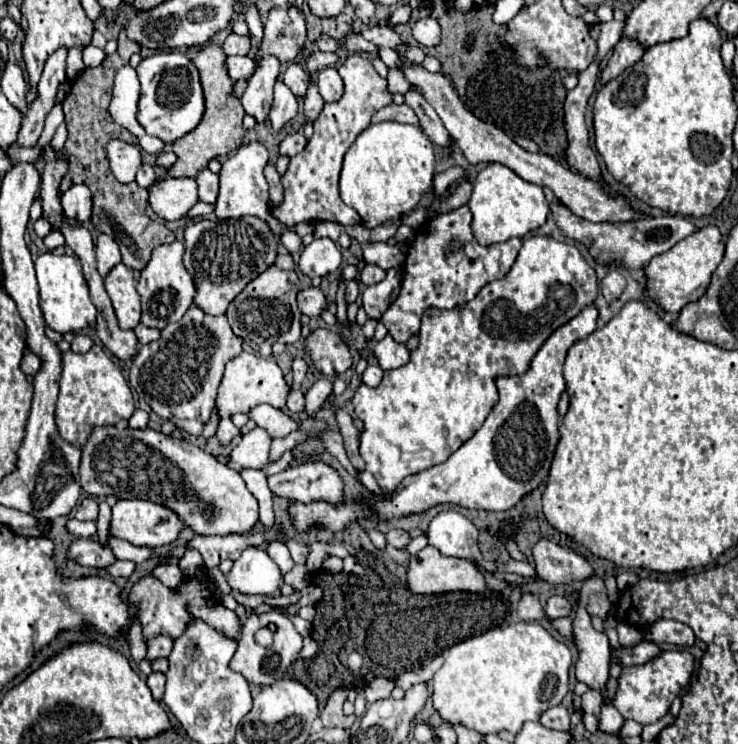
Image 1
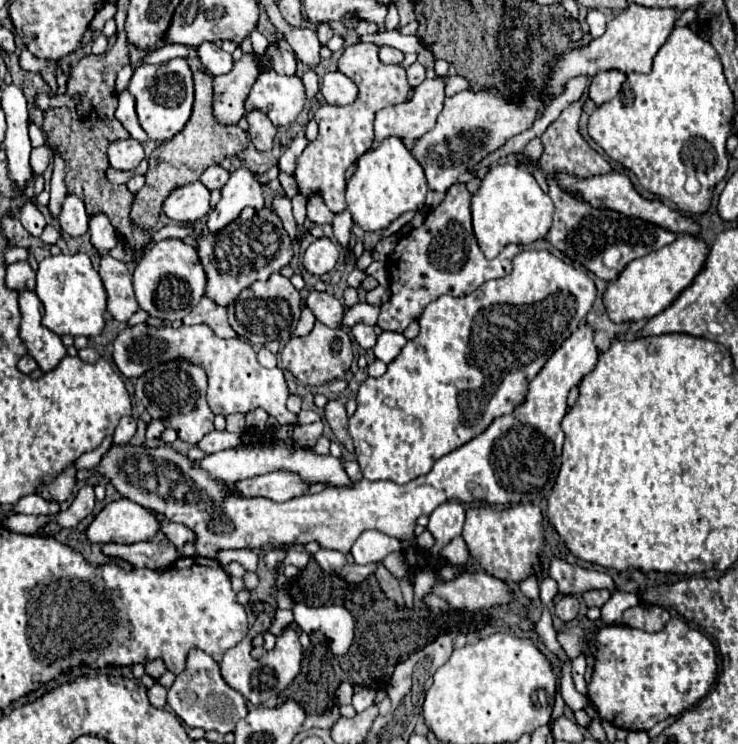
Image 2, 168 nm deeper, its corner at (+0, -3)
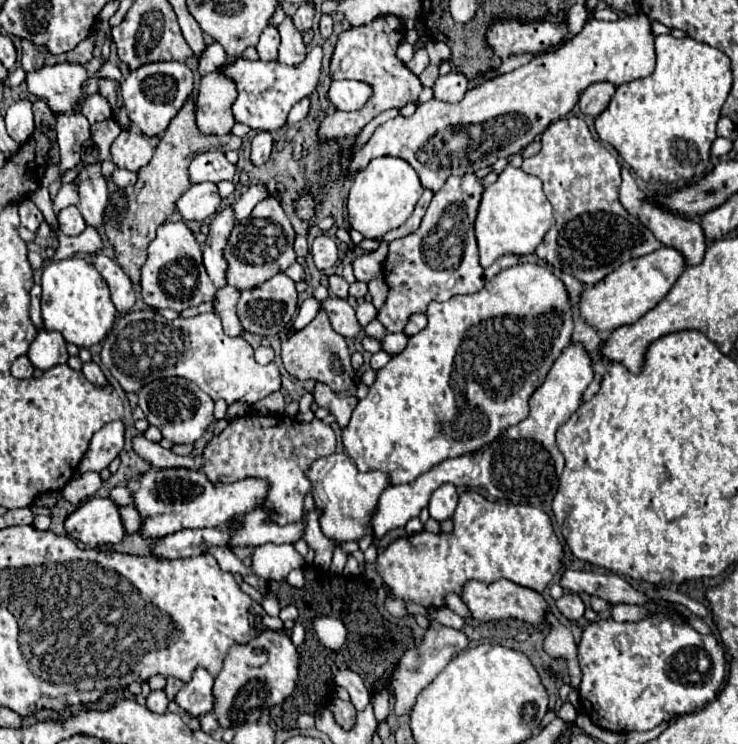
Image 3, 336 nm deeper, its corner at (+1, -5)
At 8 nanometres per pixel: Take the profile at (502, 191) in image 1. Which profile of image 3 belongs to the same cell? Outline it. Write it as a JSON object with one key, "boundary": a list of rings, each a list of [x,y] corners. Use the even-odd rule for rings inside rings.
{"boundary":[[[508,165],[496,183],[488,185],[476,215],[476,239],[480,265],[490,267],[502,255],[530,255],[542,243],[546,231],[554,225],[552,205],[542,191],[540,179]]]}

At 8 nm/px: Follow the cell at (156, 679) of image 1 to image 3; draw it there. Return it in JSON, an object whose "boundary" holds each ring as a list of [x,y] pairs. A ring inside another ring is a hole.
{"boundary":[[[152,691],[148,697],[146,697],[146,707],[152,711],[152,713],[166,713],[166,707],[168,707],[168,697],[164,691]]]}

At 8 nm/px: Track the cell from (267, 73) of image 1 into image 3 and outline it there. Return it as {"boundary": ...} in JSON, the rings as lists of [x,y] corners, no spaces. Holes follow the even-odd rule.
{"boundary":[[[258,131],[258,135],[252,139],[252,155],[250,161],[254,165],[264,165],[272,151],[272,137],[268,131]]]}

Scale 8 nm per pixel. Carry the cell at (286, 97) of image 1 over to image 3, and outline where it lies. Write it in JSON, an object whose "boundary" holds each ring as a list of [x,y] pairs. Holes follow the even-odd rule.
{"boundary":[[[312,47],[308,57],[298,67],[284,67],[280,63],[262,63],[238,59],[222,67],[222,75],[232,79],[238,89],[238,97],[232,103],[232,115],[236,123],[244,123],[256,131],[276,131],[286,123],[286,117],[296,101],[308,97],[318,83],[322,64],[322,47]]]}

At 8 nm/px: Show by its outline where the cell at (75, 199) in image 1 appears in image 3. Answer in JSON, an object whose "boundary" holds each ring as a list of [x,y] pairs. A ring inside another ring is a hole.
{"boundary":[[[70,205],[70,207],[66,207],[58,213],[58,223],[60,223],[60,231],[64,235],[78,235],[86,227],[86,223],[82,219],[82,213],[74,205]]]}

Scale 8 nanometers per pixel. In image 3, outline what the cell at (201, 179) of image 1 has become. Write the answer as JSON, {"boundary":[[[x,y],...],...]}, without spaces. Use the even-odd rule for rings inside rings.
{"boundary":[[[206,151],[200,153],[192,159],[190,167],[188,167],[188,175],[190,175],[190,183],[204,183],[204,181],[212,181],[212,183],[220,183],[224,179],[232,181],[236,173],[236,165],[232,165],[222,151]]]}

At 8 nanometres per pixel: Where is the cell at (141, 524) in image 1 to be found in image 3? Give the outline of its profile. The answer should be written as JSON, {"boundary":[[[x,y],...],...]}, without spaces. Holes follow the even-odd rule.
{"boundary":[[[90,497],[78,505],[64,521],[66,533],[88,547],[114,545],[122,541],[124,527],[118,505],[112,499]]]}

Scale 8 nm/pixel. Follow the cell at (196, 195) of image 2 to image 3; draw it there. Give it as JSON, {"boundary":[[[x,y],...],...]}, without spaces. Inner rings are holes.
{"boundary":[[[196,183],[192,185],[178,201],[176,211],[182,215],[184,221],[204,221],[212,215],[222,205],[222,197],[218,195],[218,187],[214,183]]]}

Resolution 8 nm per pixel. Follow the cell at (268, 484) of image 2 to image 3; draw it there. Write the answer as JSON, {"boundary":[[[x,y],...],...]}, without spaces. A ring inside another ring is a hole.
{"boundary":[[[152,469],[138,479],[138,487],[132,491],[134,507],[140,513],[140,537],[160,539],[182,529],[202,527],[224,527],[232,517],[242,515],[258,507],[268,491],[264,479],[242,479],[236,483],[212,485],[202,471],[176,469]]]}

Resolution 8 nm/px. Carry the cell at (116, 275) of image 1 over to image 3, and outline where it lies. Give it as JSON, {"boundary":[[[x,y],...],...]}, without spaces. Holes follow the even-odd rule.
{"boundary":[[[98,253],[94,257],[94,267],[100,271],[100,275],[104,275],[104,279],[108,283],[114,307],[120,313],[128,313],[136,301],[134,287],[132,287],[132,281],[128,279],[128,275],[120,269],[120,265],[114,259],[110,259],[104,253]]]}

